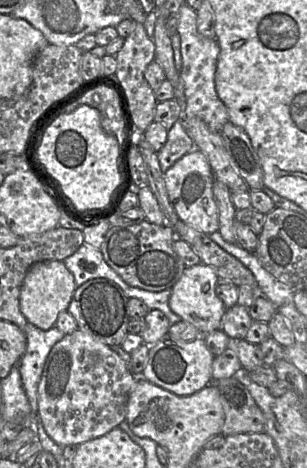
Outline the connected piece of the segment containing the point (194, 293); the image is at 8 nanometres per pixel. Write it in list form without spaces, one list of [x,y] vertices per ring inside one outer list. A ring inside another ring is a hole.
[[[200,263],[186,267],[180,279],[172,287],[169,307],[183,321],[194,325],[203,334],[208,334],[221,328],[221,320],[226,308],[216,294],[219,277],[213,267]]]

